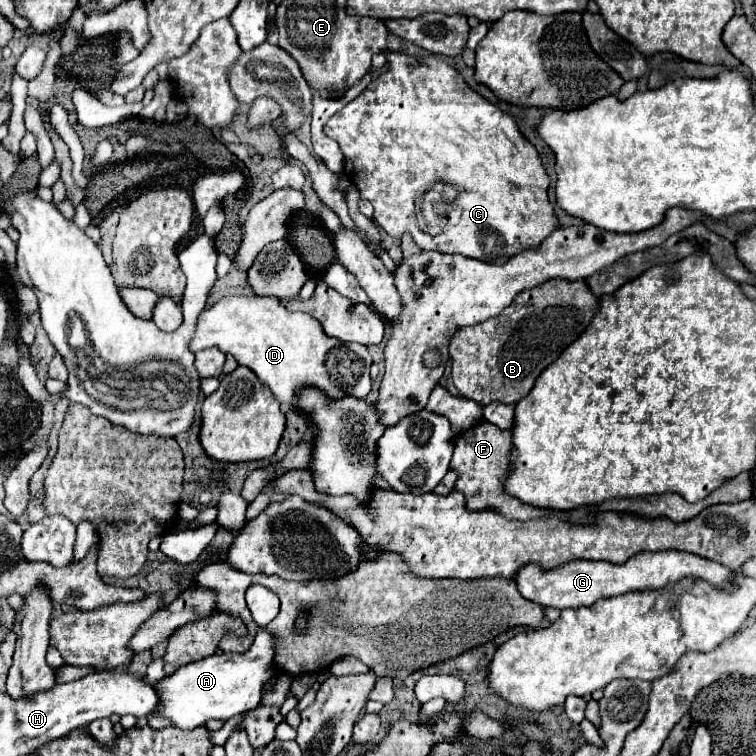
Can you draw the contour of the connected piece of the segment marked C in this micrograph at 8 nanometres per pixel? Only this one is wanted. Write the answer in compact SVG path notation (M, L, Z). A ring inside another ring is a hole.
M387 53L387 59L389 59L389 71L383 73L377 81L371 81L369 87L359 97L349 101L339 113L335 113L323 125L323 133L339 143L339 147L345 155L345 175L361 191L361 199L367 199L373 205L375 221L379 223L379 227L383 231L387 231L391 237L401 237L403 233L411 233L413 241L421 249L457 253L457 255L473 257L473 259L493 263L493 265L503 265L513 255L517 255L525 249L537 249L551 231L559 229L559 221L557 221L557 217L553 213L553 205L549 203L549 197L547 197L549 175L543 169L543 163L541 163L541 157L539 157L537 149L521 135L521 131L519 131L517 123L513 121L513 117L509 117L499 107L491 105L489 101L479 97L475 91L471 91L467 87L467 83L463 81L463 77L459 75L459 71L455 71L443 57L433 57L431 55L427 59L415 59L415 57L401 55L401 53ZM445 185L455 187L453 201L451 201L451 193L445 193ZM425 193L433 193L431 203L421 203Z

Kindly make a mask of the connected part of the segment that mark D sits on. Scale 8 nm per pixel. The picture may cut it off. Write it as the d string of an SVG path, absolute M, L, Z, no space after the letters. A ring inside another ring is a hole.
M225 295L215 305L203 309L189 349L197 353L213 345L223 353L231 353L239 365L253 369L275 393L275 399L297 413L295 391L307 385L325 391L331 399L345 395L365 399L371 391L369 367L373 361L367 347L327 337L317 319L305 313L289 313L277 297Z

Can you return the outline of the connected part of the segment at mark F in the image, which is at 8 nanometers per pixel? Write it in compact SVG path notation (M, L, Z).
M479 423L455 439L455 453L451 459L451 469L459 473L455 489L465 495L467 509L483 511L491 507L503 517L519 519L519 521L539 519L539 517L547 517L555 513L553 509L535 509L535 505L523 505L523 501L519 501L517 497L503 493L503 477L507 477L509 459L511 459L511 431L501 431L499 427L491 423Z

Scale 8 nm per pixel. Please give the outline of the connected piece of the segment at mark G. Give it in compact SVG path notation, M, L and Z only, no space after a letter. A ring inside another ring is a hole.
M659 551L659 553L639 553L623 565L613 565L607 561L569 561L567 565L555 569L543 569L541 565L531 563L523 565L523 569L519 569L519 573L515 573L513 579L517 581L519 593L533 603L555 609L577 609L581 605L593 605L603 597L615 597L643 589L661 589L663 585L677 583L687 575L699 577L719 589L725 589L729 585L731 573L733 571L723 567L721 563L709 561L693 553Z

